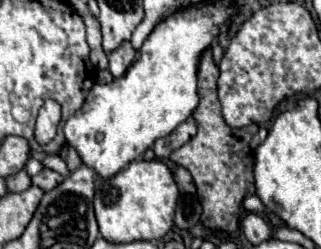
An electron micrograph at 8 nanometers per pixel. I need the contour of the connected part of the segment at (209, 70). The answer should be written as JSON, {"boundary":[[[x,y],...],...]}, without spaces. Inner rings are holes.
{"boundary":[[[210,50],[202,56],[200,68],[198,68],[198,96],[200,104],[194,110],[192,118],[198,124],[198,134],[194,140],[178,148],[170,154],[170,160],[178,166],[184,166],[200,192],[200,204],[202,204],[202,224],[212,230],[224,230],[224,232],[236,232],[240,226],[240,210],[242,210],[242,198],[246,194],[254,194],[254,156],[250,150],[250,138],[258,132],[256,124],[250,124],[246,128],[230,128],[220,110],[220,102],[216,96],[216,80],[218,80],[218,66],[212,62]]]}

